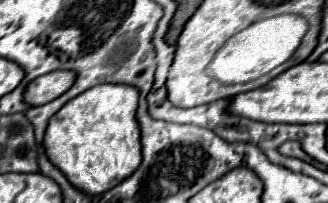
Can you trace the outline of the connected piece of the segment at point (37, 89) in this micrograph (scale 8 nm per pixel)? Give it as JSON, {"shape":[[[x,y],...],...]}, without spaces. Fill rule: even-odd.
{"shape":[[[55,70],[35,78],[25,88],[25,102],[29,106],[43,106],[61,94],[65,94],[75,82],[75,74],[71,70]]]}

